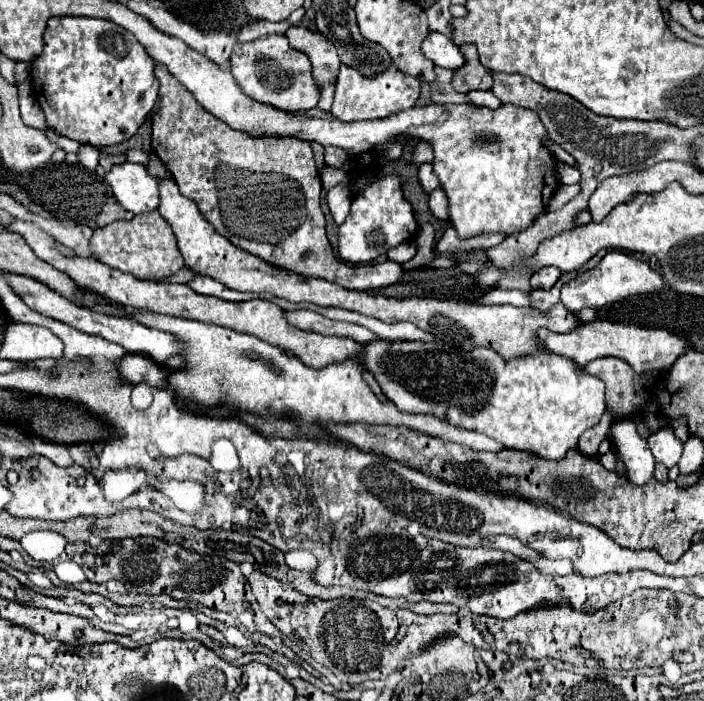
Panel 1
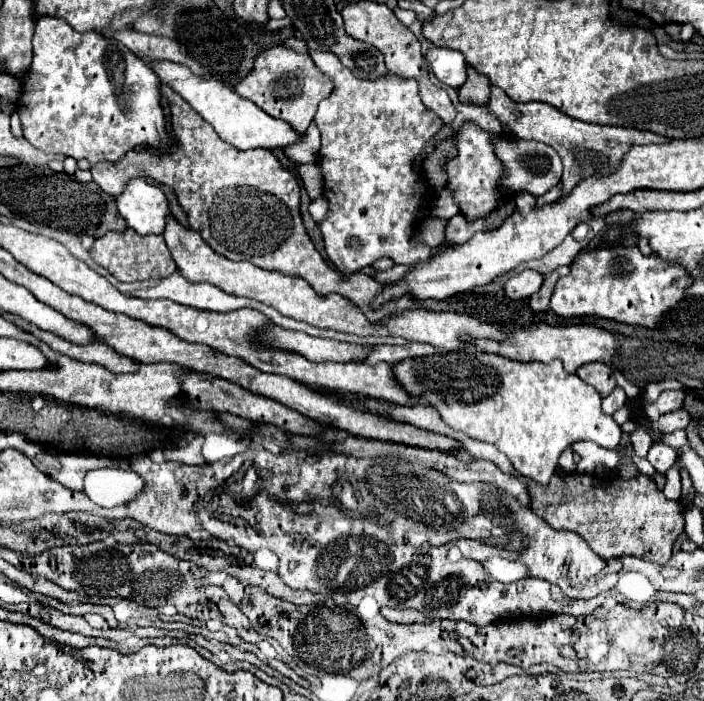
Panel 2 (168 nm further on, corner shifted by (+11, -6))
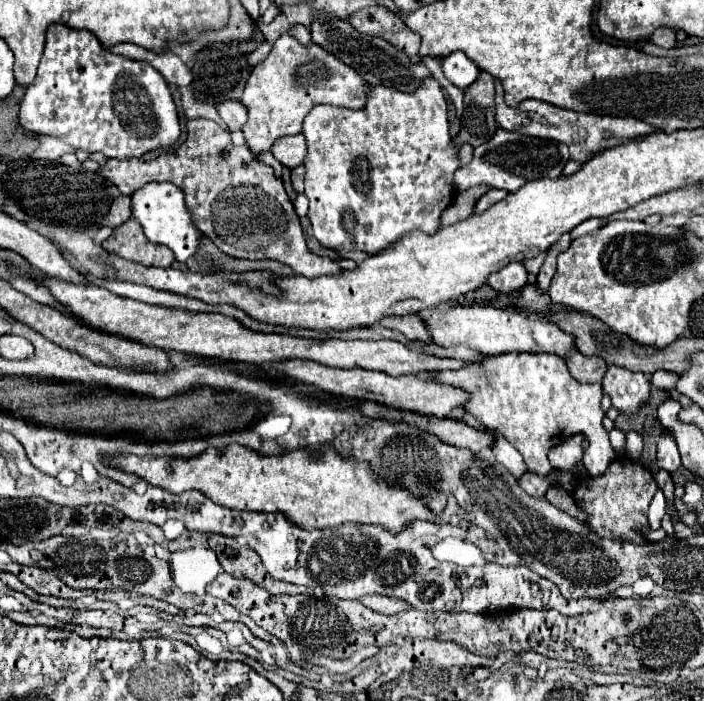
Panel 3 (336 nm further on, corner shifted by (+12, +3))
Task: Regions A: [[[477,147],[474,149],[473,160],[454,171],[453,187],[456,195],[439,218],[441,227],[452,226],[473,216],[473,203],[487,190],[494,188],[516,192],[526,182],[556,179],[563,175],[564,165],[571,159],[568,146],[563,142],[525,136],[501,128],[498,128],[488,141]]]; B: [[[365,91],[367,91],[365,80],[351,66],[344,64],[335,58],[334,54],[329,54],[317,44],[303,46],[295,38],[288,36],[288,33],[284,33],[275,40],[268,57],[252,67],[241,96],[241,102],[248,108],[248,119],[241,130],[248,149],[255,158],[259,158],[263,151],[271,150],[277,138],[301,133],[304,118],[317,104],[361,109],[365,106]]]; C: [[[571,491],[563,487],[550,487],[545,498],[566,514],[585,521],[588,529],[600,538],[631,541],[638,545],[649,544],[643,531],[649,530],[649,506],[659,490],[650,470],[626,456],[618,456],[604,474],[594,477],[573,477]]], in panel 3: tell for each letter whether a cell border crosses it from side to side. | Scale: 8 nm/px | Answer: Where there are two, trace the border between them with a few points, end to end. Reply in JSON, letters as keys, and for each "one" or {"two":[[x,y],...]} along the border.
{"A":{"two":[[489,188],[485,184],[473,185],[456,194]]},"B":"one","C":{"two":[[571,491],[575,506],[585,516],[585,520]]}}

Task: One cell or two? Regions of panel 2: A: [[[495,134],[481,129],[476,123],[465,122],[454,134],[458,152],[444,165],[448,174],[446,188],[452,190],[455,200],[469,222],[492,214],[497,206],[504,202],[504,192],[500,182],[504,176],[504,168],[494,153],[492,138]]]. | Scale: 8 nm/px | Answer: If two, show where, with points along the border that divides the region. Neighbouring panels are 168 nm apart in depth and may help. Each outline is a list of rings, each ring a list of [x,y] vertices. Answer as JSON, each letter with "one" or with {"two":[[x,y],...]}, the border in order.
{"A":"one"}

